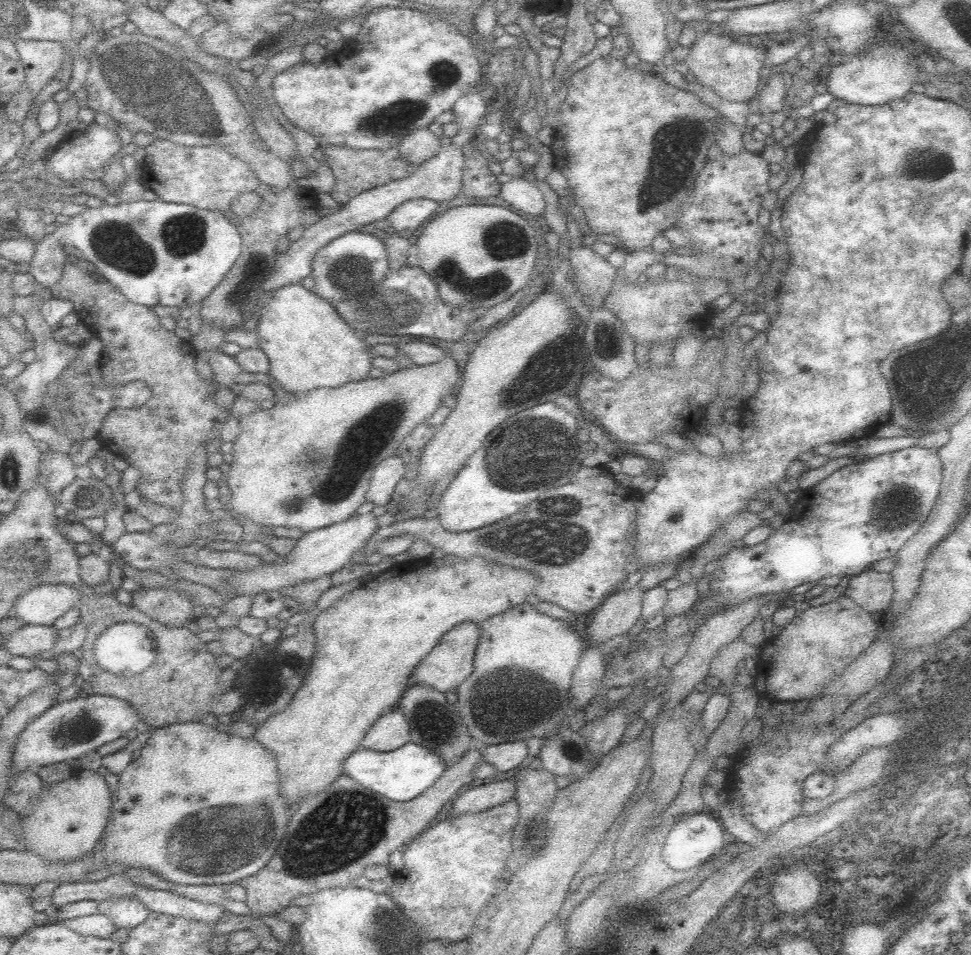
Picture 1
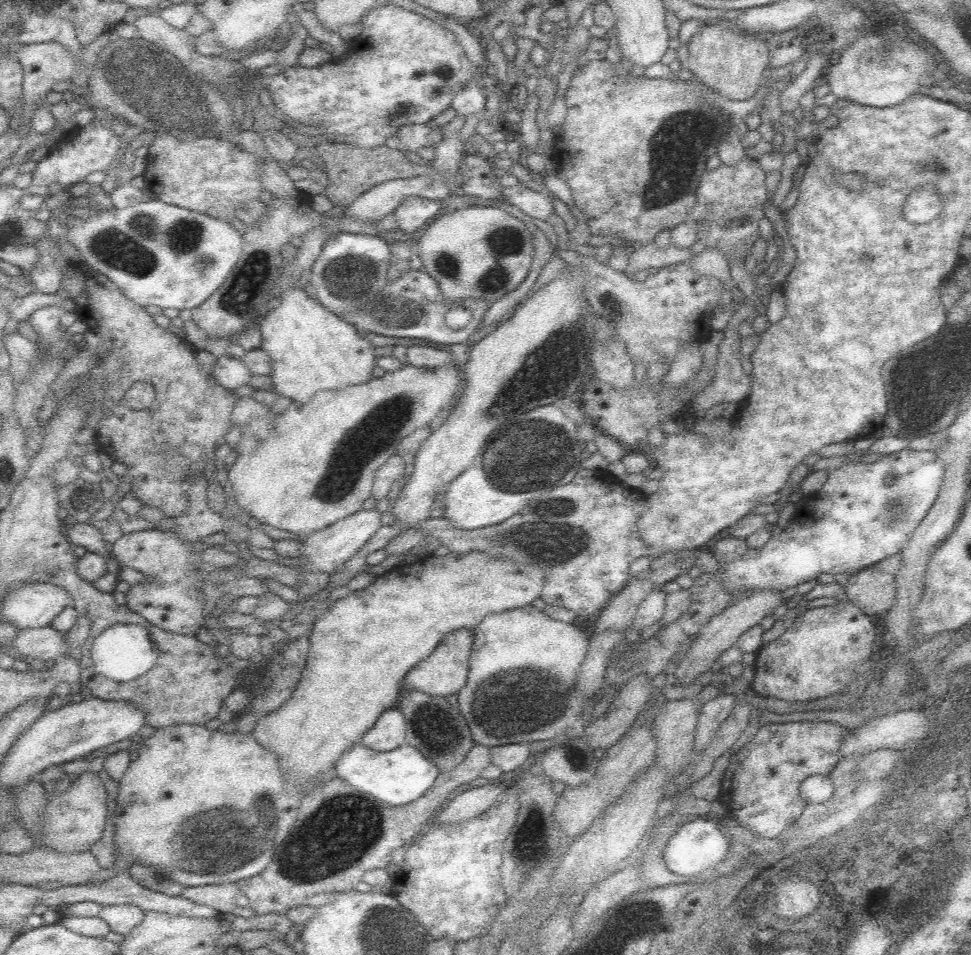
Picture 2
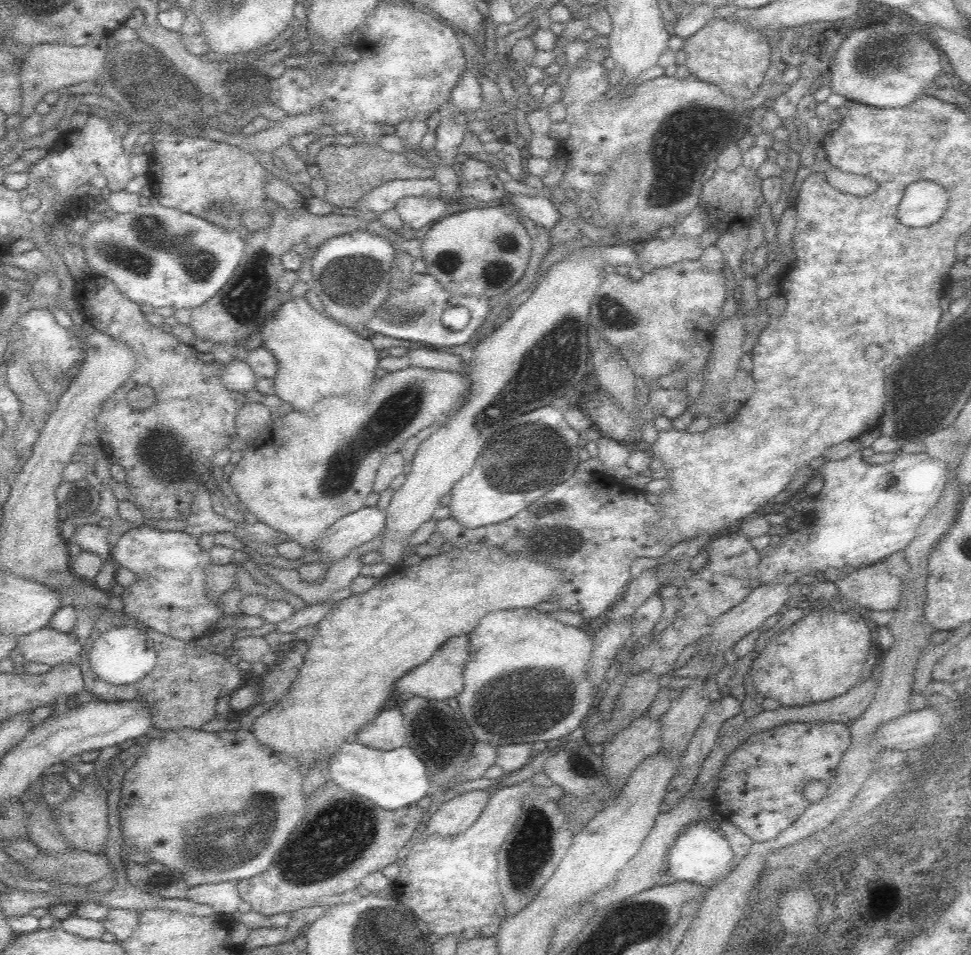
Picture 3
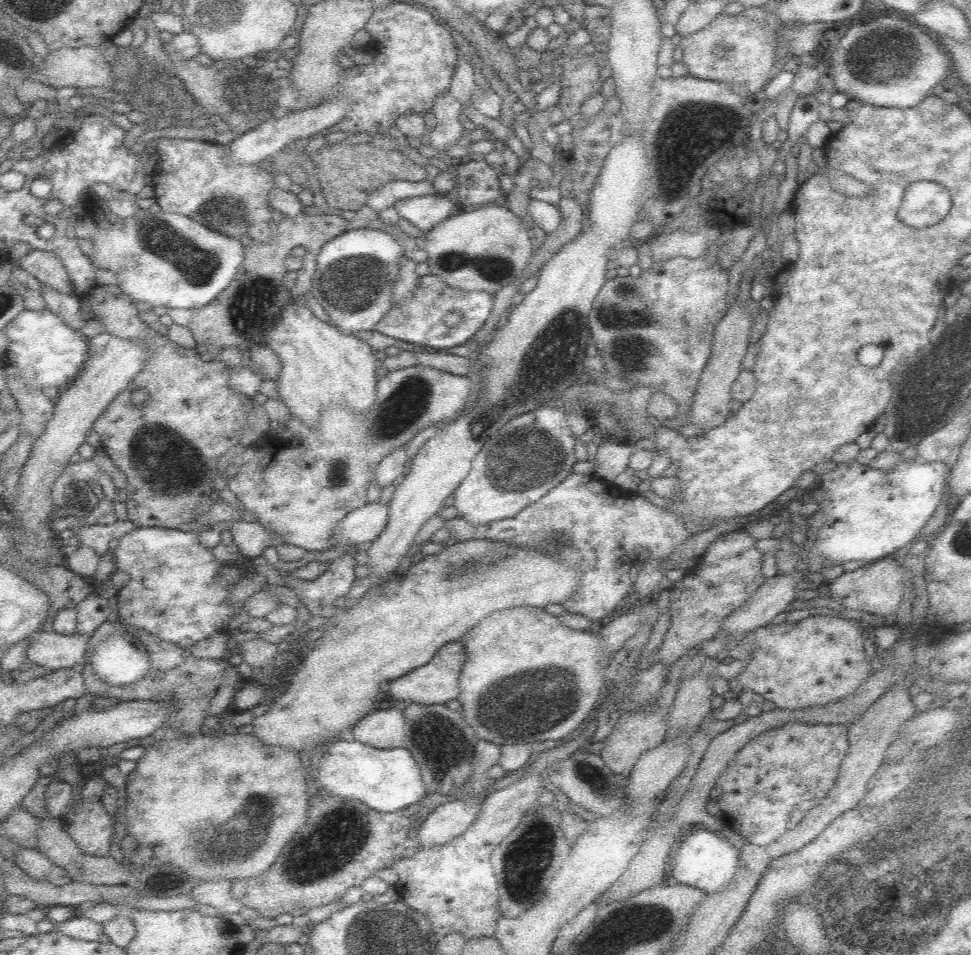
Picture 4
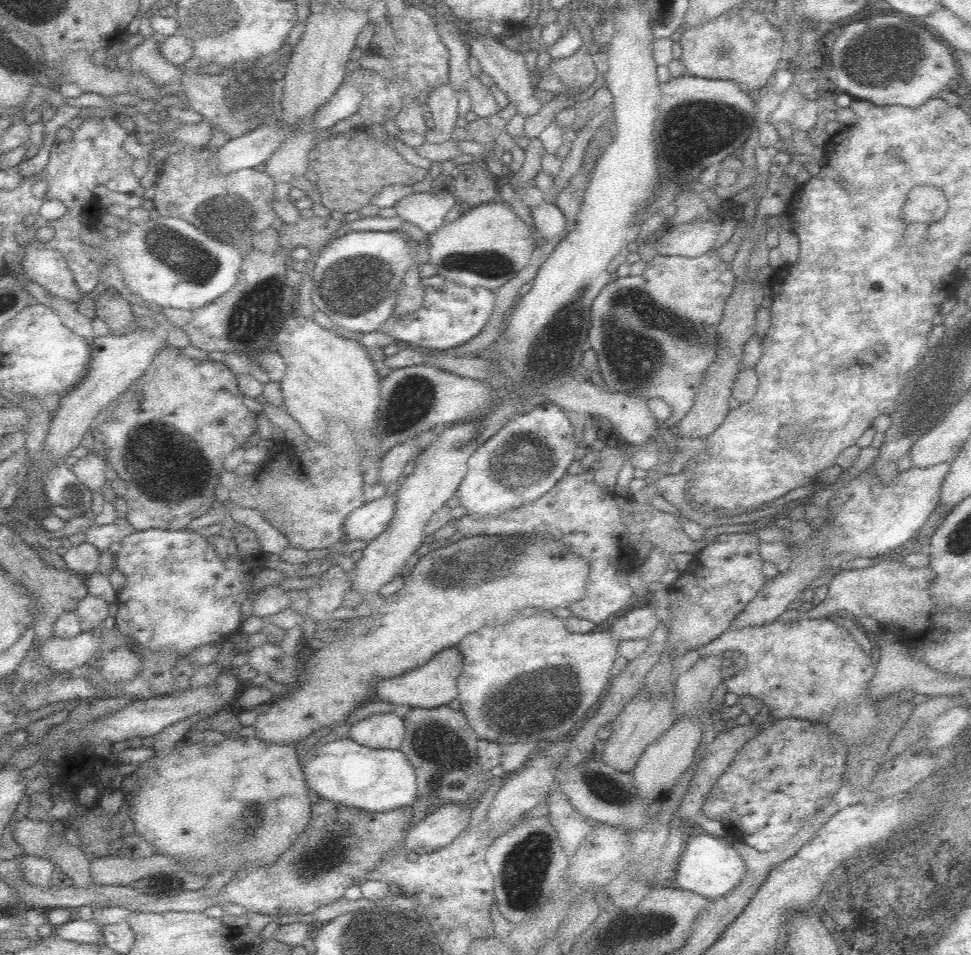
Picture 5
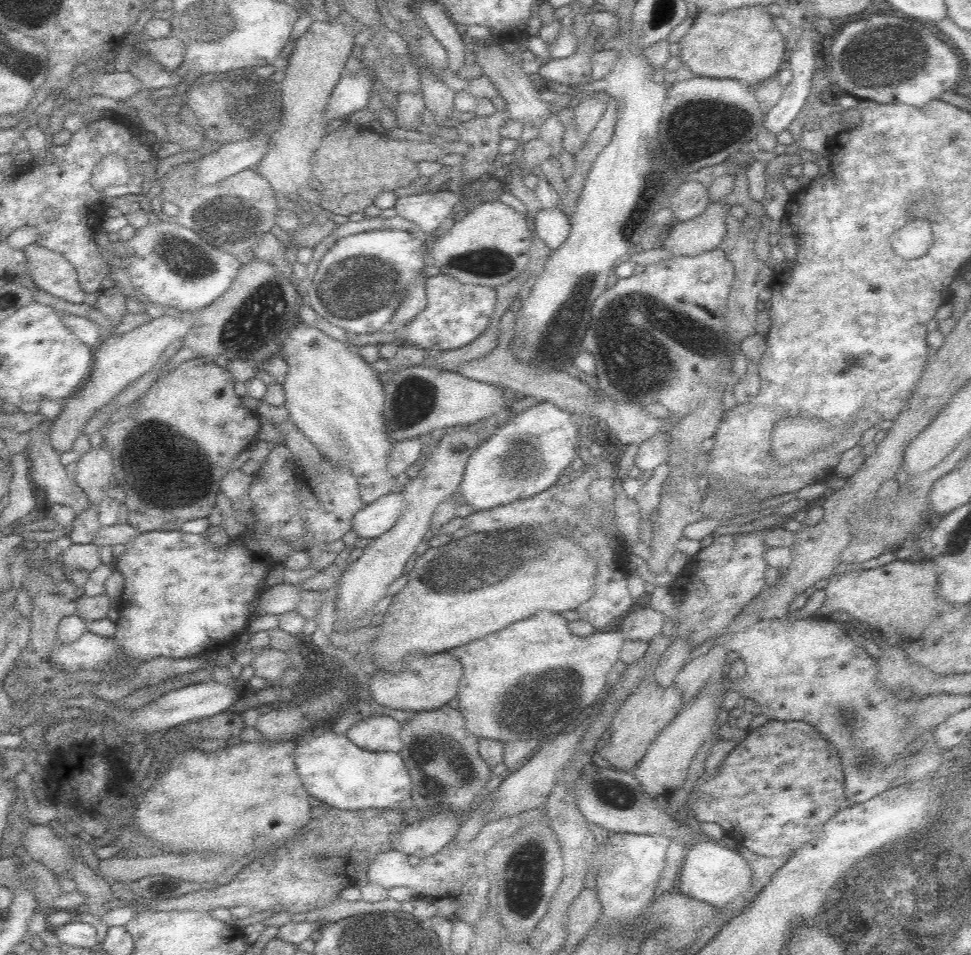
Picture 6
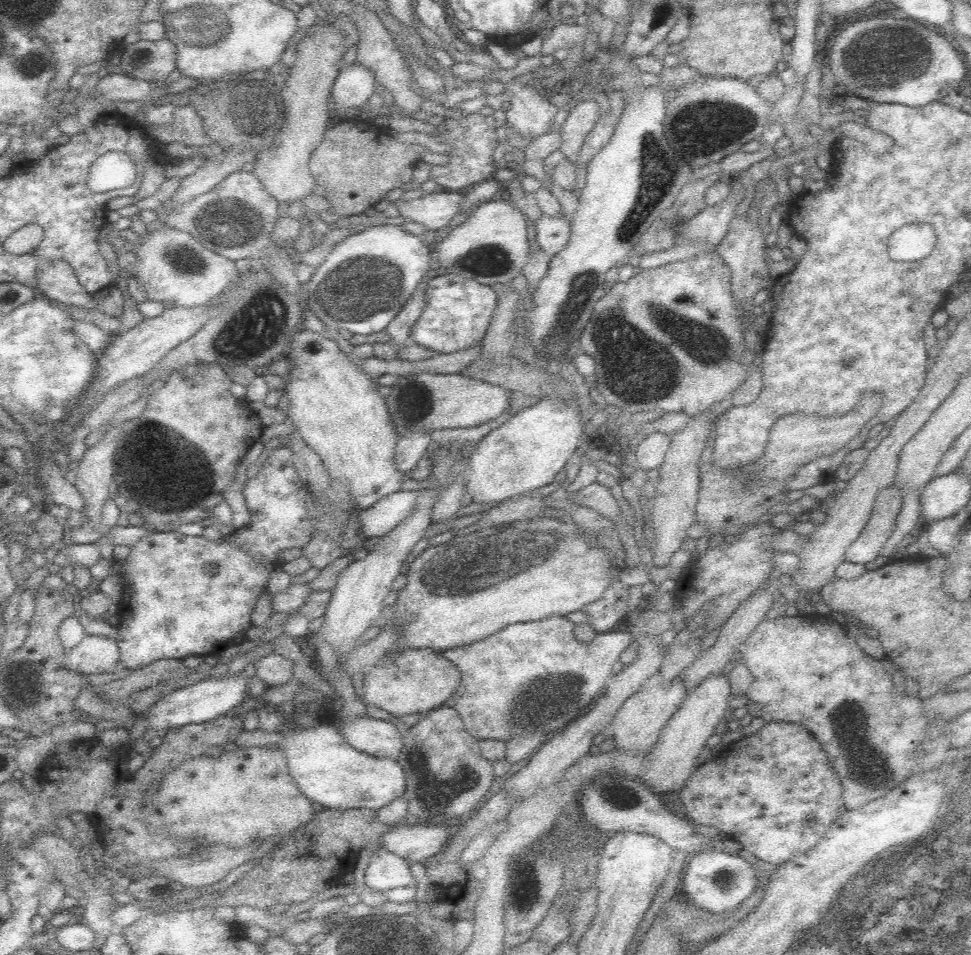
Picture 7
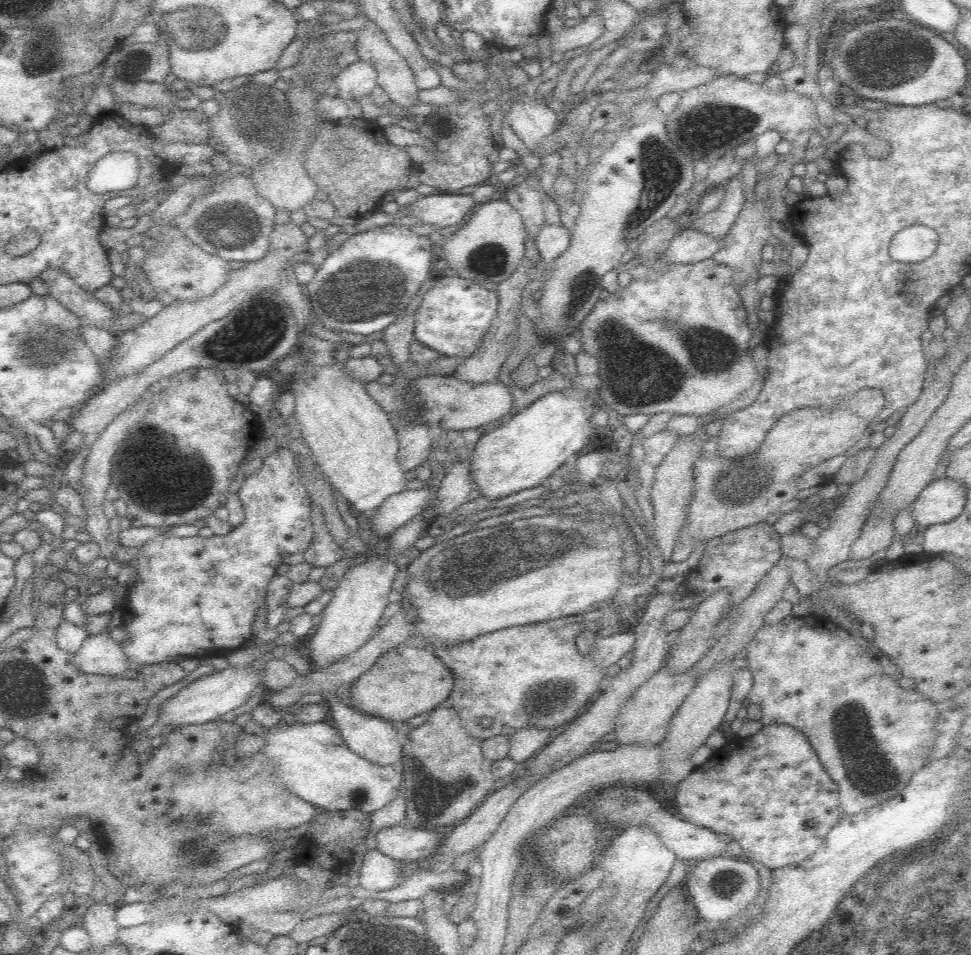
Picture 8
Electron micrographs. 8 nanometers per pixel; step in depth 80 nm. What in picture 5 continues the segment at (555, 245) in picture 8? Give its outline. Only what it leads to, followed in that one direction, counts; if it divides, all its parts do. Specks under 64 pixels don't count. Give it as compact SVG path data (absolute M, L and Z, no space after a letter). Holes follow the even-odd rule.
M541 203L538 207L532 209L534 226L539 236L546 241L558 242L564 238L566 219L563 212L552 203Z

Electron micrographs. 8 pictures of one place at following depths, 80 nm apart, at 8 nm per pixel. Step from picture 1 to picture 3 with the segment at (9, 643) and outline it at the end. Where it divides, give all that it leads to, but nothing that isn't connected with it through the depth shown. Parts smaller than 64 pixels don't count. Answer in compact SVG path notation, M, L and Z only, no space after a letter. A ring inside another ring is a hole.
M46 626L20 638L17 651L24 657L24 662L46 664L54 668L74 663L77 656L80 656L81 648L82 642L71 633L60 632Z

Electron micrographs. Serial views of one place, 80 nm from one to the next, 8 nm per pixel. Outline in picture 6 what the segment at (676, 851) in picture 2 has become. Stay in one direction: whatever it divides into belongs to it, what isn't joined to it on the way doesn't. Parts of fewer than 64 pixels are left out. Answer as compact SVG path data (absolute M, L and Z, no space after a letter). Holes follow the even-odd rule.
M701 835L686 850L688 852L686 858L683 858L684 866L678 892L722 908L750 886L752 869L737 849L728 848L722 842L711 841Z

